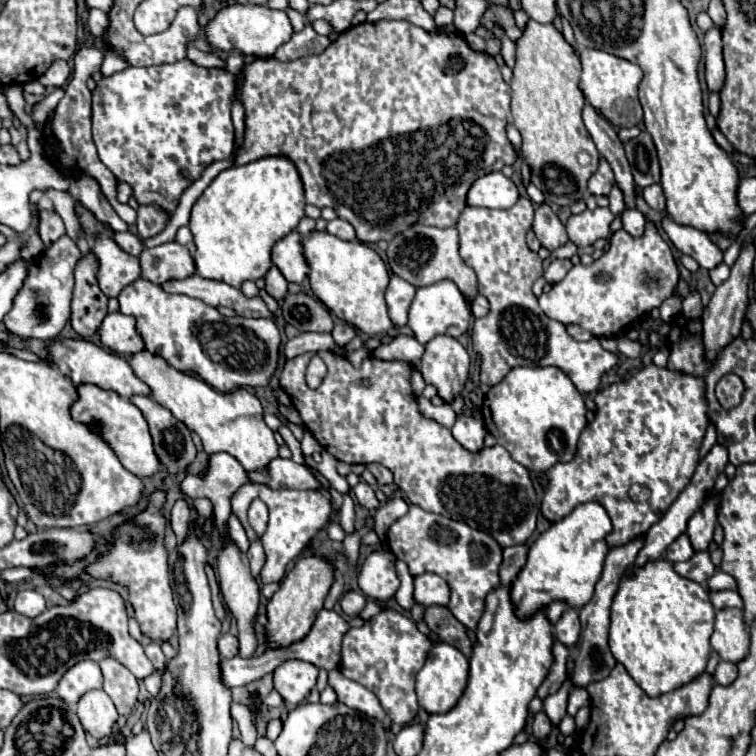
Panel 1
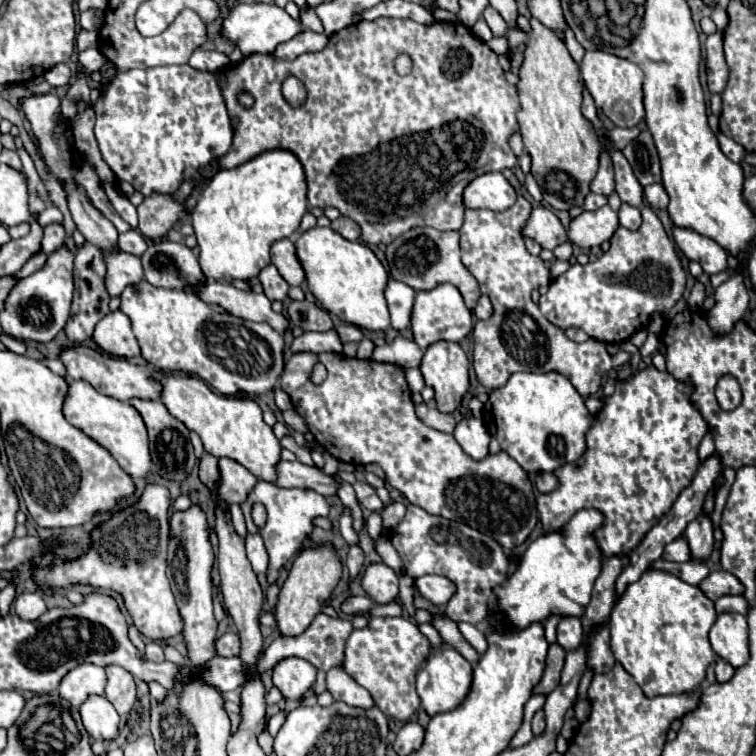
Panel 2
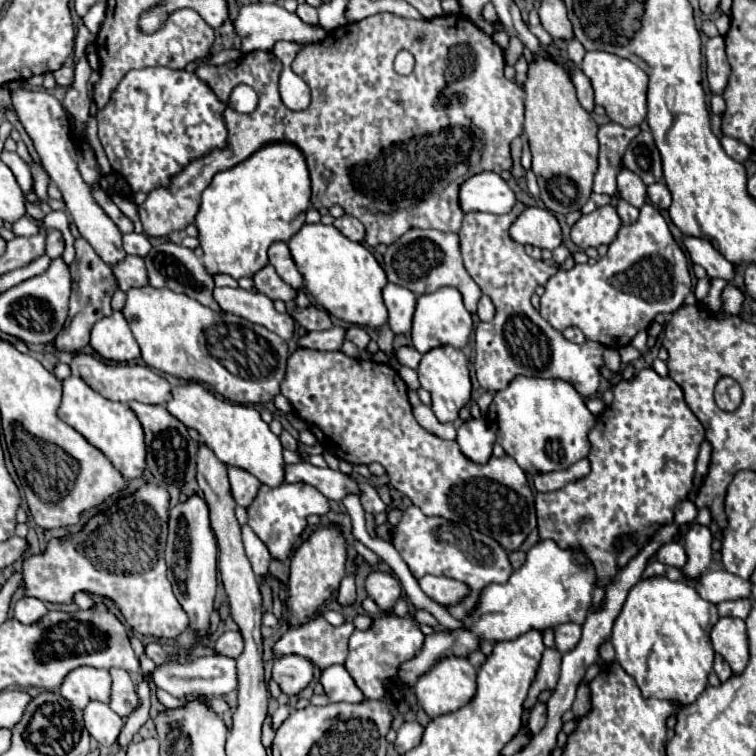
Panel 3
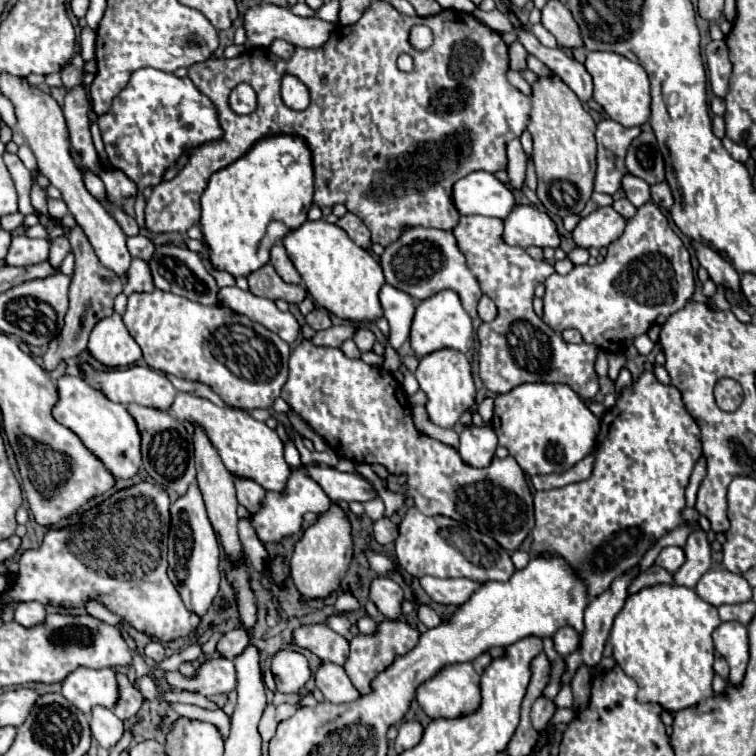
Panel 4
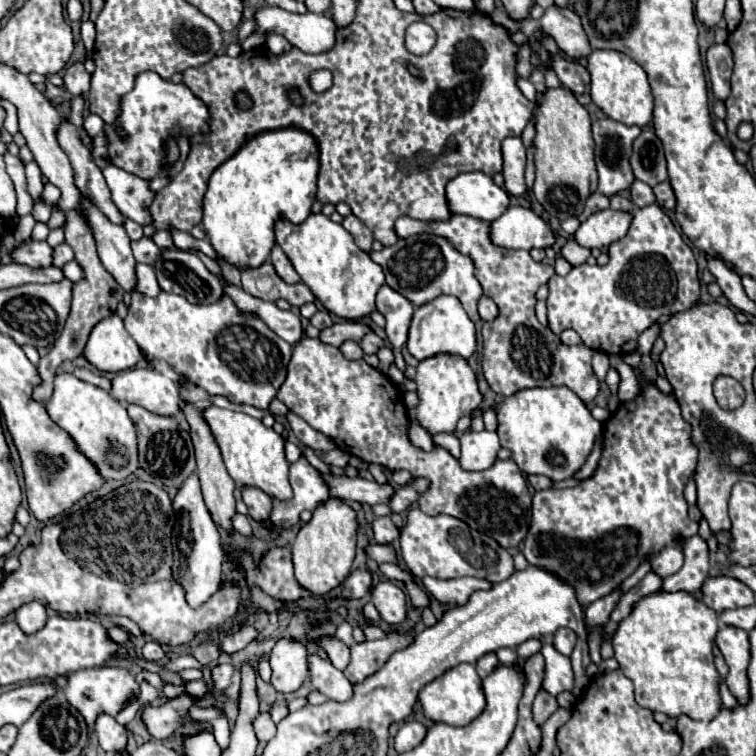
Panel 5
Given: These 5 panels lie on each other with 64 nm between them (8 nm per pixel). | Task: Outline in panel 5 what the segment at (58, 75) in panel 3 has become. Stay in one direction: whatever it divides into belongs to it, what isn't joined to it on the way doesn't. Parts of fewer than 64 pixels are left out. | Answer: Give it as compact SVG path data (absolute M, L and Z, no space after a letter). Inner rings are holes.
M76 62L64 74L64 86L72 96L84 96L90 90L91 74L84 70L82 62Z

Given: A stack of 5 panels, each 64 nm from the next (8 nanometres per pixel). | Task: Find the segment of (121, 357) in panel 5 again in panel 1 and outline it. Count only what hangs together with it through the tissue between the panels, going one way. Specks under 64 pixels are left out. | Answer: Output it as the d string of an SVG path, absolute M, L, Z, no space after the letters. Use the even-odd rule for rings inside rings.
M120 311L106 314L98 334L102 346L120 356L134 356L136 352L144 350L144 342L136 332L136 320Z

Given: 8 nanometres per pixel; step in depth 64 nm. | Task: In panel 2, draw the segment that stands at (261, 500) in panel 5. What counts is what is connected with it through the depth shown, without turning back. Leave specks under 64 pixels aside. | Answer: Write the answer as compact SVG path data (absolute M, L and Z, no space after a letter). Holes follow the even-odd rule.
M220 458L220 482L218 498L228 504L242 504L248 498L248 492L256 486L258 478L250 474L244 466L230 458Z

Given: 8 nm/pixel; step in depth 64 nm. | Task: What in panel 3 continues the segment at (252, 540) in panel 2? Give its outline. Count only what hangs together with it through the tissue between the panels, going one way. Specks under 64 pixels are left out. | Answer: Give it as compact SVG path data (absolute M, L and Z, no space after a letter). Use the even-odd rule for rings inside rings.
M248 524L242 526L242 542L246 548L246 556L252 564L252 570L256 576L264 576L268 572L268 564L270 564L270 552L264 546L264 542L252 532L252 528Z

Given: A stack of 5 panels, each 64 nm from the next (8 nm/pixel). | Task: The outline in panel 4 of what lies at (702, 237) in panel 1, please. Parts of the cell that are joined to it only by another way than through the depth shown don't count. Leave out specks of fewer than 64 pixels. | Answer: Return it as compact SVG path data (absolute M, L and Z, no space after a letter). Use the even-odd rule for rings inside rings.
M696 244L696 254L698 254L698 262L708 270L710 278L718 286L724 286L732 294L740 296L740 276L730 262L726 262L718 252L714 252L704 244Z

